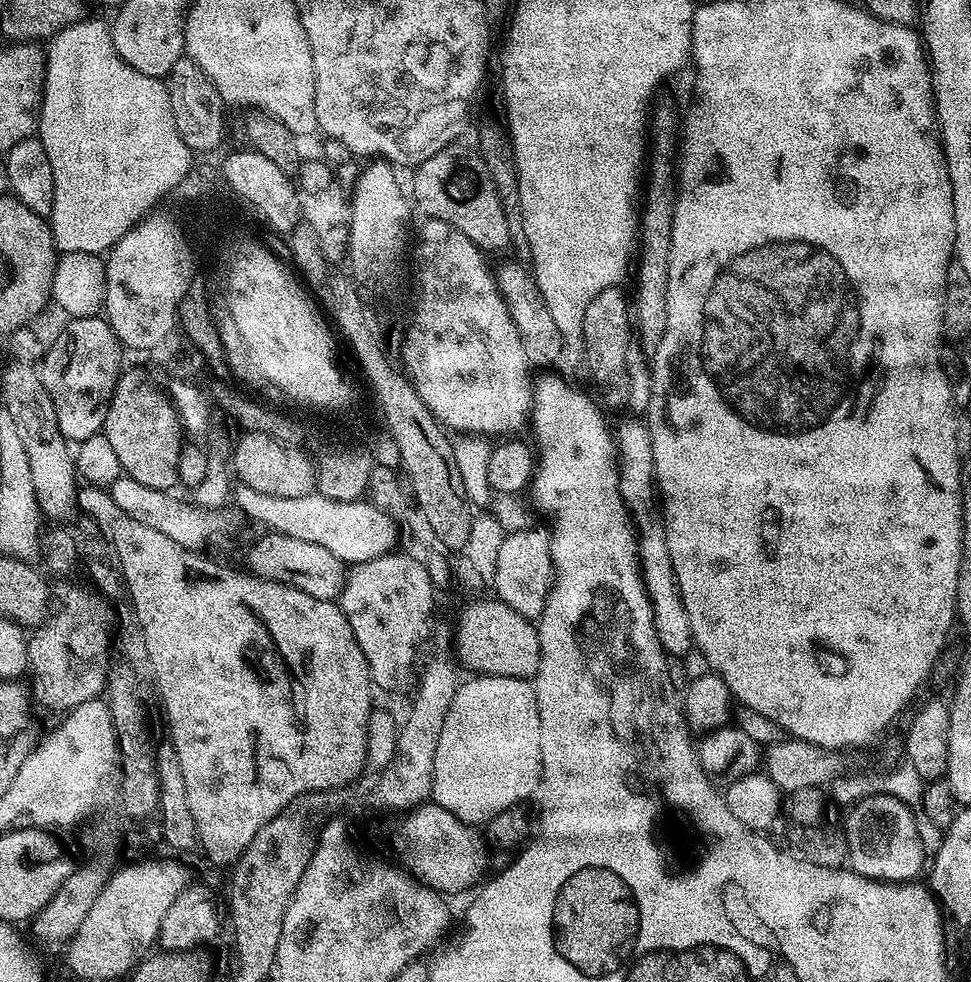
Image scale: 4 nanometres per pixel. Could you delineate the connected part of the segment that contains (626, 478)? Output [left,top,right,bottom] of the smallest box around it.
[614,419,694,657]

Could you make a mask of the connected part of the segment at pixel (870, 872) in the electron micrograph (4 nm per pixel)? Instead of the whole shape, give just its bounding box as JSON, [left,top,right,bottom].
[842,792,926,884]

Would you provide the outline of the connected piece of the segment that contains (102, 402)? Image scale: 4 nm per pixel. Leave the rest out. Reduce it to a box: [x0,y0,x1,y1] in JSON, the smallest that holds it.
[41,315,122,442]

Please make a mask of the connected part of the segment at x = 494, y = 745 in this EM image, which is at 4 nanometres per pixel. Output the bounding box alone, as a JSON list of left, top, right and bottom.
[431,674,542,826]

